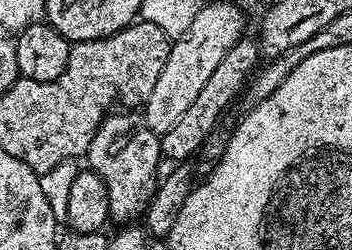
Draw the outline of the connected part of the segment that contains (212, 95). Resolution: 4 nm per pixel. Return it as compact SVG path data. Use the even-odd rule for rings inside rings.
M246 38L235 43L233 49L221 59L217 68L213 69L212 76L205 81L205 86L198 93L196 101L189 107L188 112L177 121L176 125L160 136L160 152L171 163L188 162L205 143L212 133L217 121L238 95L239 91L246 86L254 71L258 68L261 60L261 49L254 38Z

